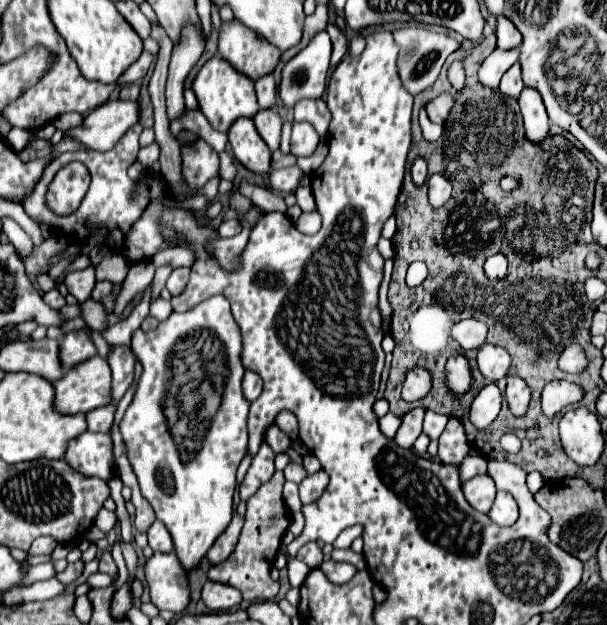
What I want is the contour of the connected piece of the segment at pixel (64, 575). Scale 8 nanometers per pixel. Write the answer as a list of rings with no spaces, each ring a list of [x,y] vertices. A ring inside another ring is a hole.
[[[76,561],[76,563],[68,563],[68,567],[62,573],[58,573],[56,577],[68,585],[68,583],[76,581],[82,575],[82,571],[84,571],[84,561]]]

